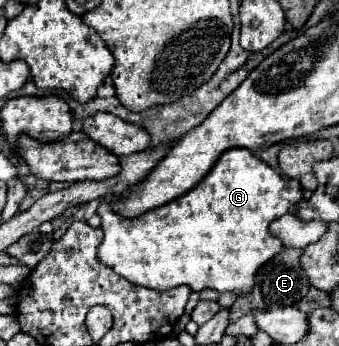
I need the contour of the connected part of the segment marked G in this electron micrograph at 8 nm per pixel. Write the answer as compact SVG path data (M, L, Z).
M232 148L220 156L218 164L214 164L204 180L190 192L134 220L116 214L112 210L112 202L100 202L96 214L102 218L104 240L98 248L98 258L128 282L160 292L184 284L194 292L212 288L238 296L248 294L252 292L256 272L262 268L262 264L278 256L284 248L282 240L272 236L268 226L276 218L290 212L290 208L296 206L300 200L302 186L298 180L278 174L266 162L252 156L244 148Z

